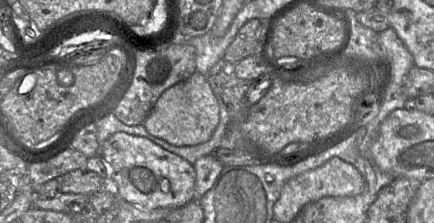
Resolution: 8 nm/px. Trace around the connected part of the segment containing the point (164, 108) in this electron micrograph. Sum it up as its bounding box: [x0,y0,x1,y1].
[142,71,220,146]

